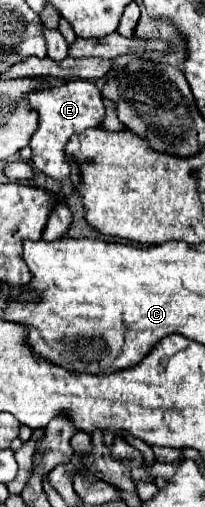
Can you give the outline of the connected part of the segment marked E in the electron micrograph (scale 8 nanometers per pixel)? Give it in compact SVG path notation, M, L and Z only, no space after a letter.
M66 80L60 86L54 86L42 92L32 92L26 98L28 98L28 104L38 110L38 116L40 116L38 130L34 132L30 140L32 166L50 178L68 180L70 166L64 160L64 144L74 132L100 126L100 122L104 120L104 104L102 104L100 90L86 80Z

